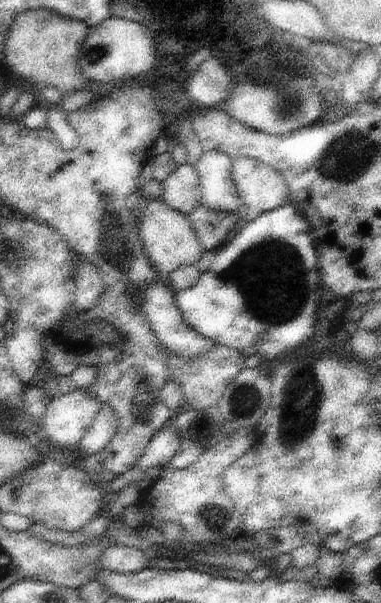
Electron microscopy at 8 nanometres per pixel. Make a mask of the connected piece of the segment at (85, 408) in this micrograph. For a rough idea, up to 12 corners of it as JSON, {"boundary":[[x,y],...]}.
{"boundary":[[75,389],[56,394],[42,444],[76,451],[103,402]]}

